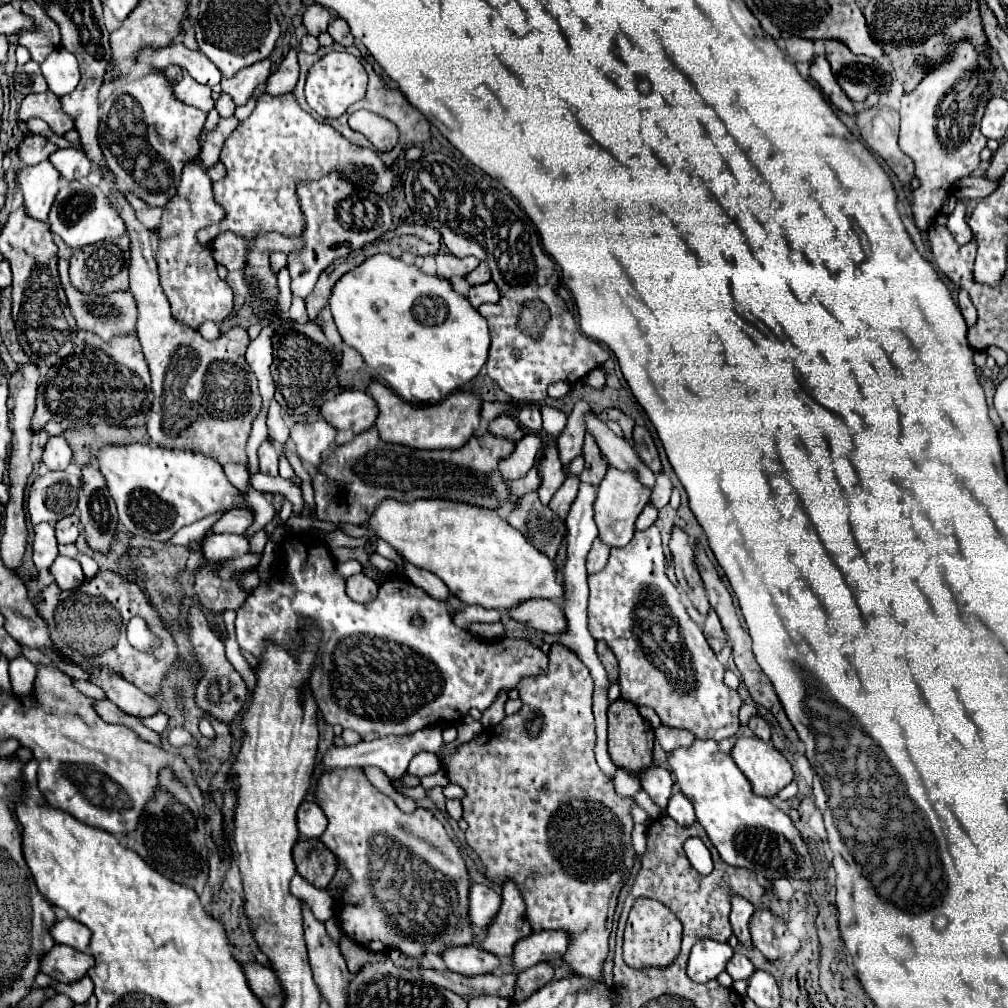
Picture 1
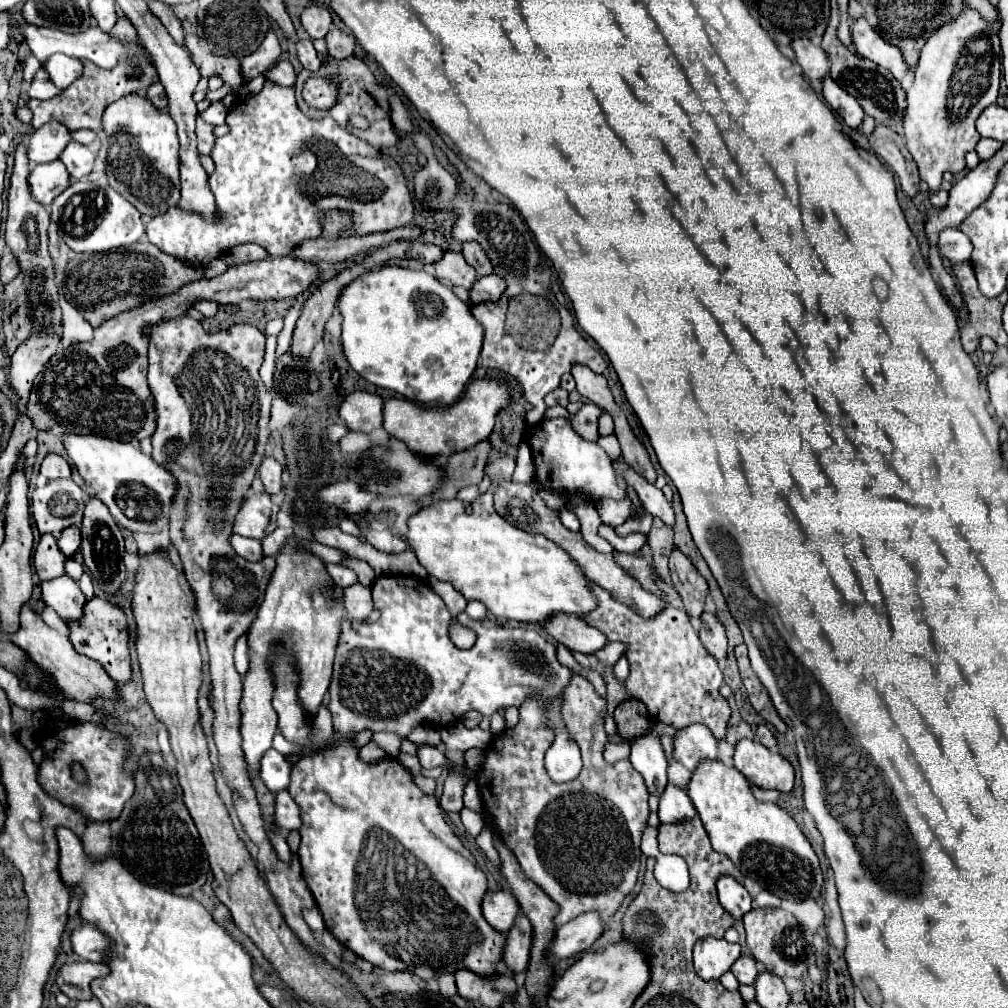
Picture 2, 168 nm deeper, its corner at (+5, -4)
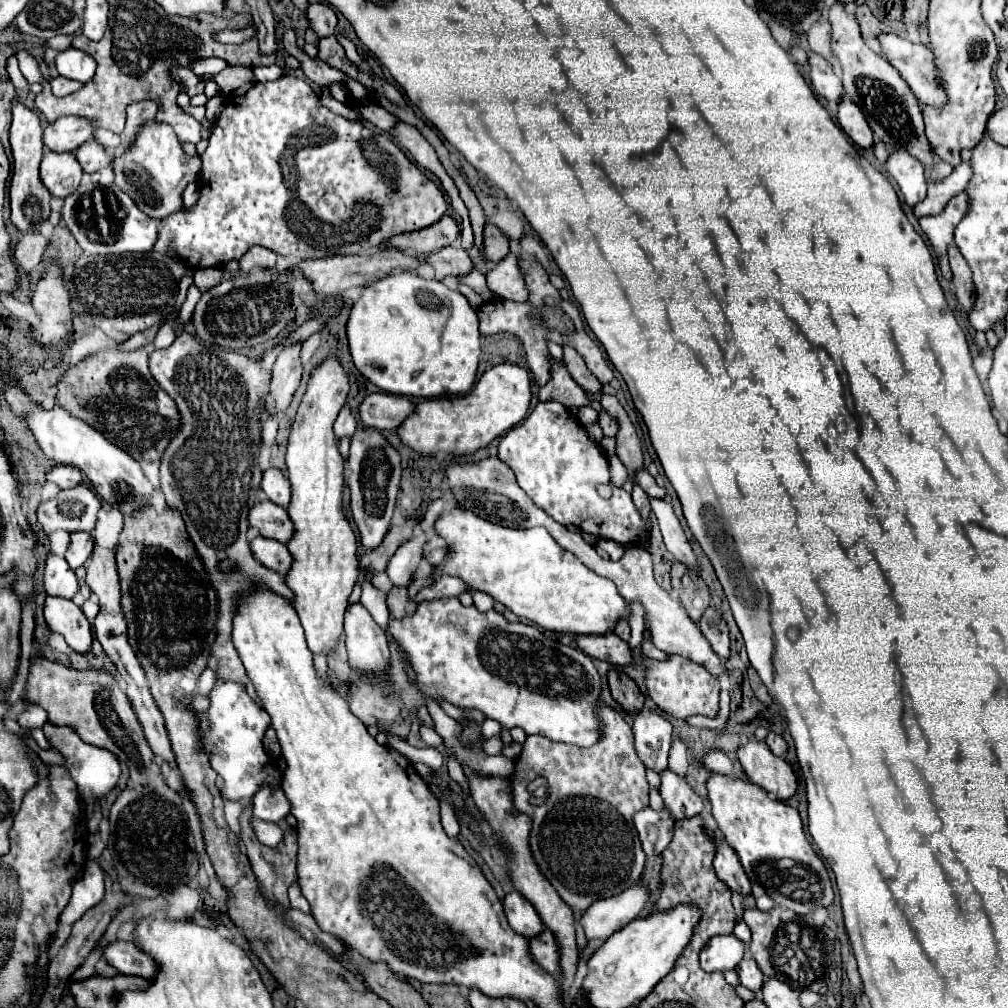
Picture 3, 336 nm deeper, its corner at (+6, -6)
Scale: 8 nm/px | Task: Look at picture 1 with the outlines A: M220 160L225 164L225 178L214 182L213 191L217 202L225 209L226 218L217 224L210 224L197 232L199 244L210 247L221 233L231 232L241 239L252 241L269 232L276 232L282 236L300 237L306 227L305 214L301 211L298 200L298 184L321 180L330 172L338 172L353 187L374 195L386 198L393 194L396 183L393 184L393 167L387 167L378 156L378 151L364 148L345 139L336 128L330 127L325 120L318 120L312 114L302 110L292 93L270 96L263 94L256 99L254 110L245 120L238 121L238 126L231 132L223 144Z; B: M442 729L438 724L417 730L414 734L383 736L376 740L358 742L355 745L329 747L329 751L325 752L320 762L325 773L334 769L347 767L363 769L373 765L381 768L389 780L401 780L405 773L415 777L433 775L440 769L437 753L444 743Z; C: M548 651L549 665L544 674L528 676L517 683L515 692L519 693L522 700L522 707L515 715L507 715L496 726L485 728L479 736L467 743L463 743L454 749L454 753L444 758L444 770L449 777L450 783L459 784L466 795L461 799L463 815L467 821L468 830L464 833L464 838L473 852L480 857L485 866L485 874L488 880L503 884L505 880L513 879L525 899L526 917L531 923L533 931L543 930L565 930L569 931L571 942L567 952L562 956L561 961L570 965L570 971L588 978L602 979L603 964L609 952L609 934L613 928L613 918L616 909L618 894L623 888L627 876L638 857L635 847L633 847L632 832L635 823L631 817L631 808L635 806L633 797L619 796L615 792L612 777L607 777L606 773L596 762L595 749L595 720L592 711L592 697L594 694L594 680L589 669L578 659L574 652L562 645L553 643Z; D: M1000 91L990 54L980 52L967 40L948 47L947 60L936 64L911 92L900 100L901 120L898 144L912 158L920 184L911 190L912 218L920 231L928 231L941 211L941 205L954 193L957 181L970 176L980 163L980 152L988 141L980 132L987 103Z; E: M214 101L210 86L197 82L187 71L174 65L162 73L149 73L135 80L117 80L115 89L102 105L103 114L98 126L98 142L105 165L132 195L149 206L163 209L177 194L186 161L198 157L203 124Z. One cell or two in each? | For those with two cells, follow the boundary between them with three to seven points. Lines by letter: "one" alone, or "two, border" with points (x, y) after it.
A: one
B: two, border (436, 755), (431, 751), (419, 751), (409, 762), (406, 769), (407, 772)
C: one
D: one
E: two, border (164, 72), (172, 93), (178, 99), (183, 103), (199, 107), (207, 112)

